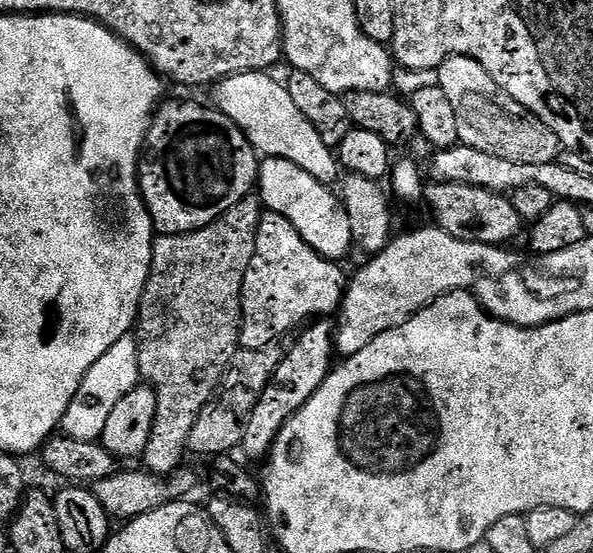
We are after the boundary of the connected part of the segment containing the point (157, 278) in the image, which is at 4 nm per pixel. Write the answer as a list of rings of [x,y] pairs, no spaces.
[[[259,196],[244,197],[233,209],[226,211],[214,223],[192,233],[160,235],[152,243],[152,266],[144,294],[140,300],[140,315],[134,326],[140,376],[156,390],[158,411],[154,415],[154,431],[142,458],[149,473],[167,475],[185,464],[190,431],[198,423],[202,407],[216,396],[220,382],[236,350],[241,348],[242,283],[246,267],[254,259],[256,228],[260,222],[262,202]]]

